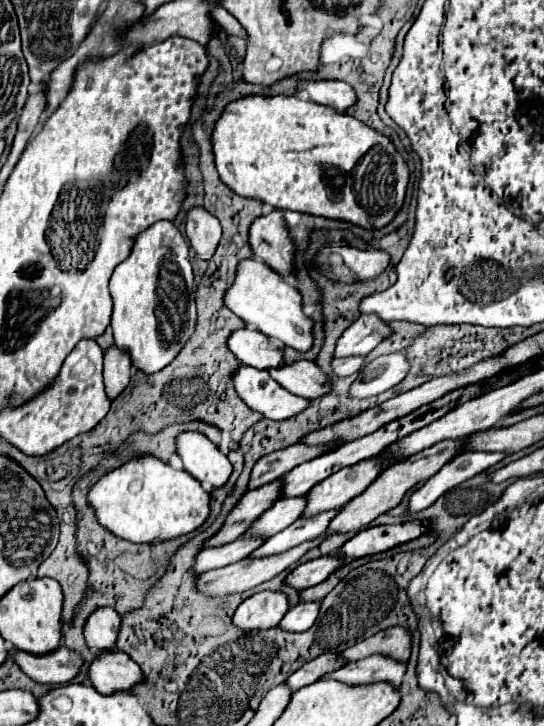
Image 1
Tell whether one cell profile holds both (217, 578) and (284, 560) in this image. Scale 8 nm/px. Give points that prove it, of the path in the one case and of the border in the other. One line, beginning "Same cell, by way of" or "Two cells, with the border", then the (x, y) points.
Same cell, by way of (251, 570)

